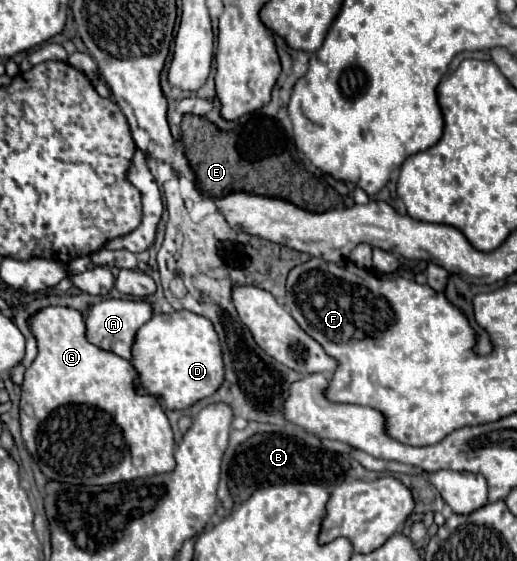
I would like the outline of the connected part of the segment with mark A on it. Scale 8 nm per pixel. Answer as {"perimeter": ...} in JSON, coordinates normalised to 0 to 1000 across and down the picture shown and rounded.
{"perimeter":[[[205,531],[190,542],[182,542],[166,563],[166,602],[182,617],[205,627],[221,627],[244,642],[255,638],[255,610],[275,578],[282,578],[294,567],[294,545],[275,531],[275,535],[224,535],[224,531]]]}

